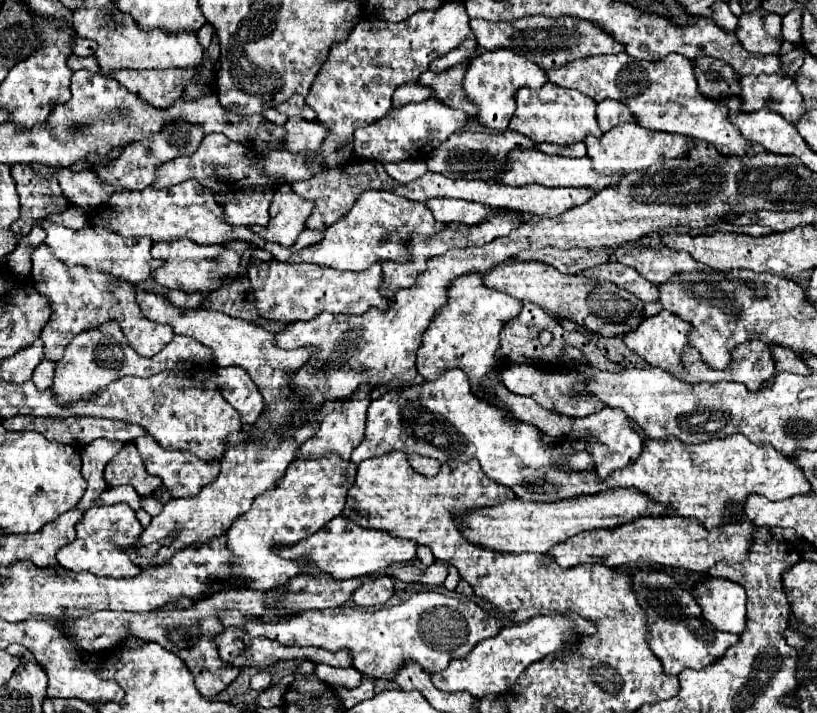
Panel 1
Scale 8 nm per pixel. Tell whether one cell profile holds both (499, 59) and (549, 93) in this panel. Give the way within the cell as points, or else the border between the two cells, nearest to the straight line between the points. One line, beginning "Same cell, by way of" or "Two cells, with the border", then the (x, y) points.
Two cells, with the border (509, 129), (510, 120), (515, 112), (516, 92), (519, 92), (522, 88), (538, 90), (548, 81)

